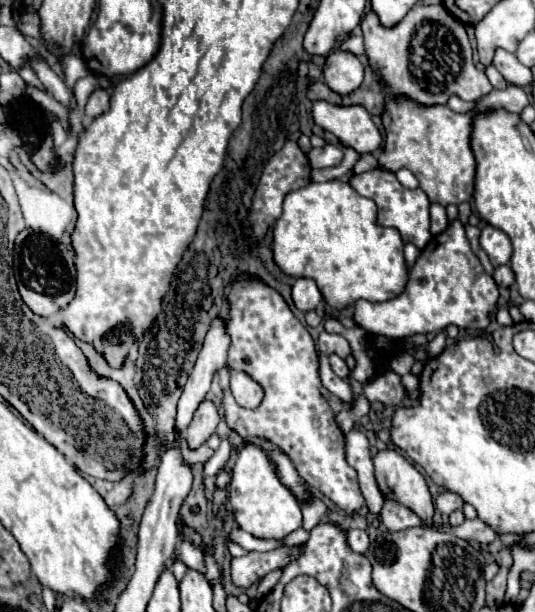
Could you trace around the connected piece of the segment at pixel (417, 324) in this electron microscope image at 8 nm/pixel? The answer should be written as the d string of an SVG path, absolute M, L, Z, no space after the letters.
M454 220L422 250L410 270L404 292L392 300L378 304L358 300L354 304L354 322L362 326L370 336L386 336L394 340L412 338L416 334L442 332L450 324L458 328L484 330L490 324L496 302L498 288L494 278L484 272L480 260L470 250L460 220Z

